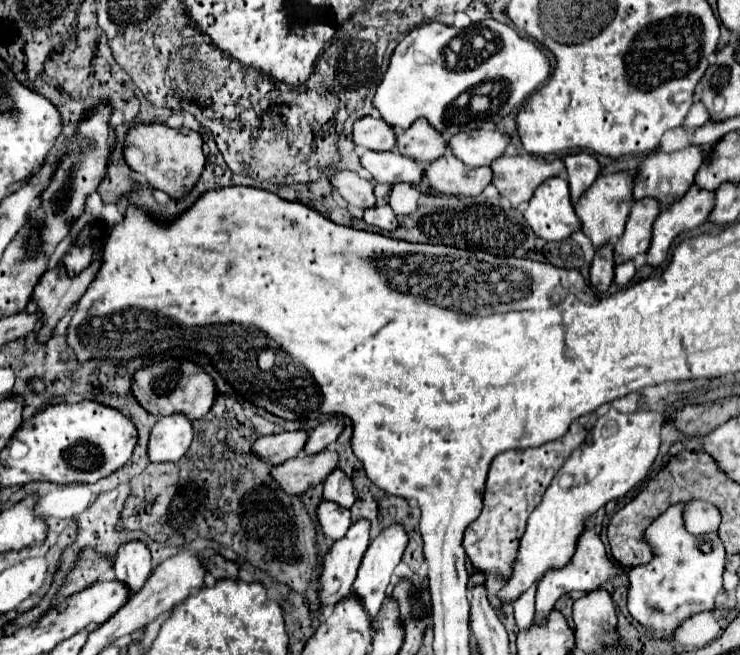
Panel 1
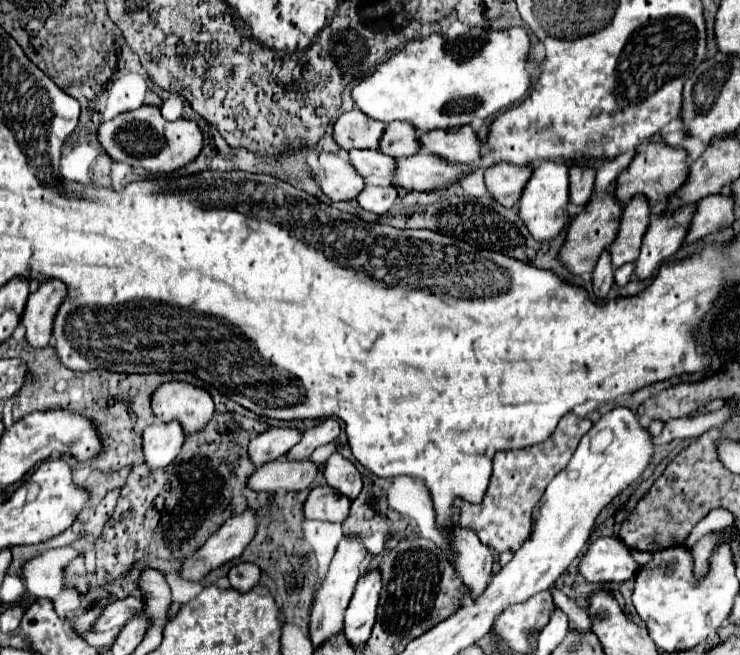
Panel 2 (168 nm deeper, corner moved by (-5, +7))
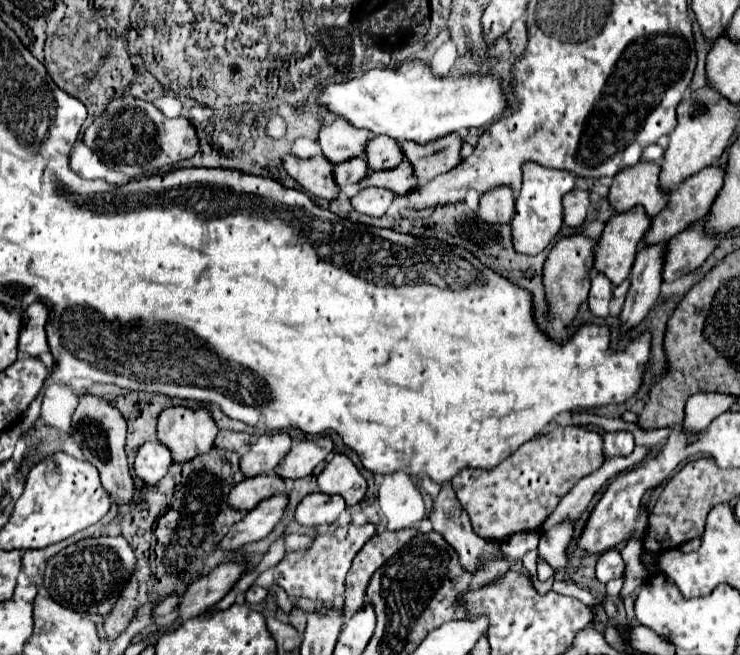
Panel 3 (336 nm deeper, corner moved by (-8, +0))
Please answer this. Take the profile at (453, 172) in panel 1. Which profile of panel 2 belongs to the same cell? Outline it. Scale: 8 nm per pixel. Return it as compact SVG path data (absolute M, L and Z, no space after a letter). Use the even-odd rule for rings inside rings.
M416 153L412 157L402 157L396 161L392 185L406 191L428 191L432 187L438 187L440 183L456 181L470 169L470 165L446 165L446 161L438 161L438 157Z

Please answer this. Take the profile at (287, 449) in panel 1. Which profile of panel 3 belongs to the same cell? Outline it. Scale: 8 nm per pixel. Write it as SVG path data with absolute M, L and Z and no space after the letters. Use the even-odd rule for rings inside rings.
M265 434L259 436L257 442L251 444L251 450L241 458L241 470L247 478L257 474L269 474L277 468L277 464L287 456L291 448L291 436L281 434Z

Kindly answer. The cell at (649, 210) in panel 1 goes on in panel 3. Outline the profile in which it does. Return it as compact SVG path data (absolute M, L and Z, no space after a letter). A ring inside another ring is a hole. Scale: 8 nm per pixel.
M641 206L631 208L629 212L617 214L615 218L611 218L605 224L605 230L599 238L599 246L595 248L595 270L603 272L611 280L613 286L619 286L629 276L629 272L633 268L633 260L639 252L639 244L645 238L649 224L651 224L651 218L647 216L647 212Z

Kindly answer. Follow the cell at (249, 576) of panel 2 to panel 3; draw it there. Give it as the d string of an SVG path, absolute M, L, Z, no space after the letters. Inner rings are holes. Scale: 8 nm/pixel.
M253 584L253 586L245 592L245 600L247 600L249 604L259 604L265 596L267 596L267 590L261 588L259 584Z

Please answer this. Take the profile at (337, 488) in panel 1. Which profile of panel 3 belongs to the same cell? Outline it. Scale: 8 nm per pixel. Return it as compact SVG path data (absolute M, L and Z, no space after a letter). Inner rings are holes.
M335 454L335 458L327 462L325 470L319 474L317 482L321 492L341 494L347 506L355 506L367 492L367 480L345 454Z

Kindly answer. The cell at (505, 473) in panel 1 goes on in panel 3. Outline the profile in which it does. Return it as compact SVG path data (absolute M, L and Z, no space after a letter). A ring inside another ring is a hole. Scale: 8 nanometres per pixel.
M555 424L543 436L525 442L493 470L461 470L453 478L453 490L469 514L475 534L503 542L517 532L535 532L553 514L561 498L587 474L603 464L601 434L583 426Z

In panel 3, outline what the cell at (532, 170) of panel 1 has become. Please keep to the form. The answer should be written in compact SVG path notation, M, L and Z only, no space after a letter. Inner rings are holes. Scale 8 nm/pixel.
M495 188L493 192L485 192L481 196L481 204L477 216L483 222L505 224L511 222L515 212L515 196L511 188Z

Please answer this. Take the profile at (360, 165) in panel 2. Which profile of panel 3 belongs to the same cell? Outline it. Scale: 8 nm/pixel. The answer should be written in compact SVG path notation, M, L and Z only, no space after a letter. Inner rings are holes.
M353 158L337 164L333 174L337 184L351 198L361 189L361 180L369 174L369 164L365 164L365 158Z

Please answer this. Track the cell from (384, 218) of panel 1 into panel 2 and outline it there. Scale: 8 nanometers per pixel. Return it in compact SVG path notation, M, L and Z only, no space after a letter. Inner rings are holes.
M366 185L362 189L362 193L356 197L358 205L370 213L376 213L376 215L384 215L394 199L398 197L396 193L396 187L374 187L374 185Z

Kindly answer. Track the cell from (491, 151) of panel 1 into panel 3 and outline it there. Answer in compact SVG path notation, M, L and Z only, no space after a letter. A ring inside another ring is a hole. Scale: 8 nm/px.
M457 132L437 138L429 144L413 144L401 142L405 158L413 164L415 174L421 182L429 182L439 174L449 172L457 164L461 164L461 146L463 140Z

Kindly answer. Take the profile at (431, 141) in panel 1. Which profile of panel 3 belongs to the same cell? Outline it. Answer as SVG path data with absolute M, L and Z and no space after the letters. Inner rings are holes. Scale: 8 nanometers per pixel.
M373 136L367 142L367 150L365 150L367 162L371 170L387 170L387 168L395 168L397 164L401 164L405 160L405 156L401 156L401 146L397 140L389 138L389 136Z

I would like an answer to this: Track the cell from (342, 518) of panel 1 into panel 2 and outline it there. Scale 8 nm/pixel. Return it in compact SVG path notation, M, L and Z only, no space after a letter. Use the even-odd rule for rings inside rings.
M330 485L314 487L306 501L304 501L304 517L306 519L320 519L330 523L342 523L348 517L350 499Z

